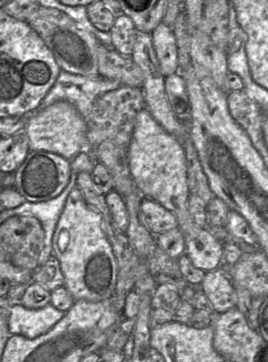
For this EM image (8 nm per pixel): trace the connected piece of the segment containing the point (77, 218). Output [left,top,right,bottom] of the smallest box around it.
[52,186,118,302]

